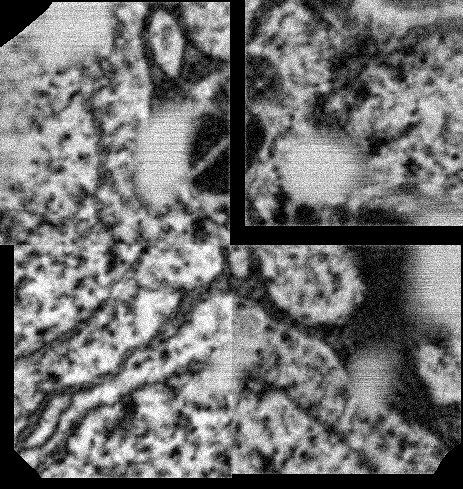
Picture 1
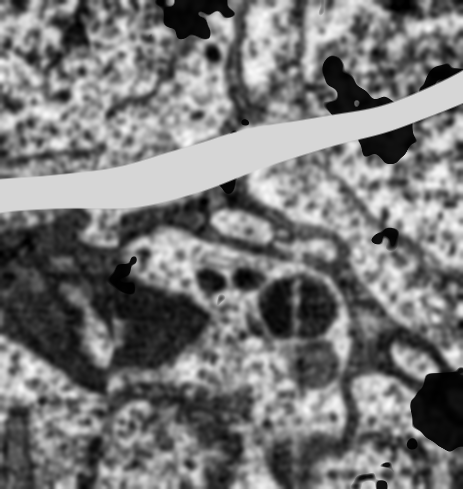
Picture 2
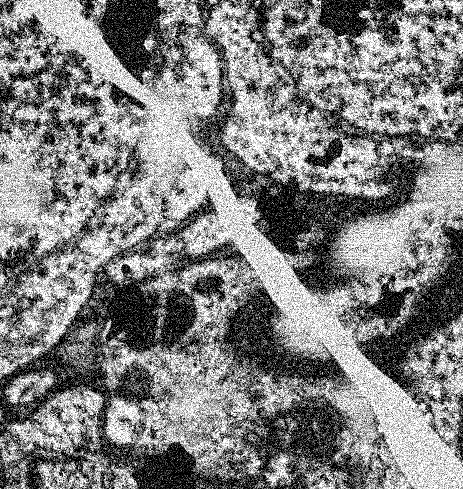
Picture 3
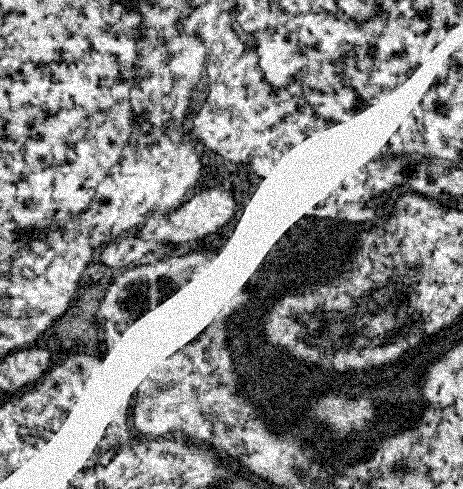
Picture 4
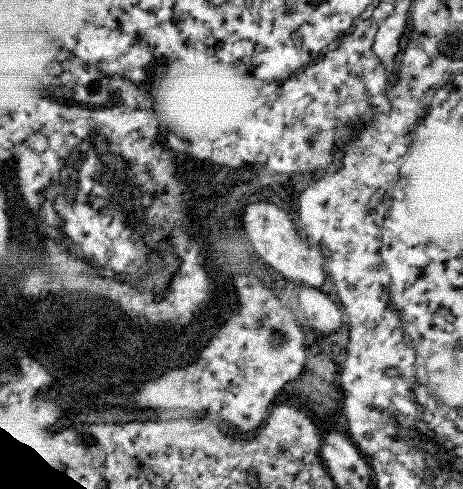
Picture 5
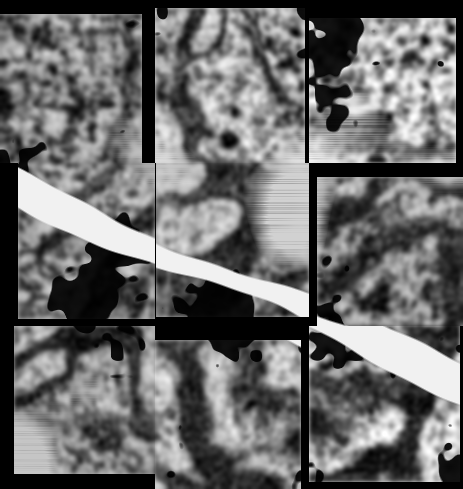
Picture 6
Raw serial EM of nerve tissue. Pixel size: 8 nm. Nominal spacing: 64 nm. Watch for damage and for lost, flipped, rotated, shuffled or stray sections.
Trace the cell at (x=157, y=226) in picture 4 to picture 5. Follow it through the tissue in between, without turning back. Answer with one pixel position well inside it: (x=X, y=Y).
(x=270, y=233)

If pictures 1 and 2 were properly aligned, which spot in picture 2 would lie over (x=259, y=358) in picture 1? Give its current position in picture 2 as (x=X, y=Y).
(x=130, y=125)

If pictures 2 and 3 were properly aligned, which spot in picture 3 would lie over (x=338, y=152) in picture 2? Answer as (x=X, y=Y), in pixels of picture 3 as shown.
(x=116, y=163)

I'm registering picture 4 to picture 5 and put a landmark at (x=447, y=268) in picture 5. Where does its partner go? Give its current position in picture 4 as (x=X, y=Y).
(x=37, y=163)

